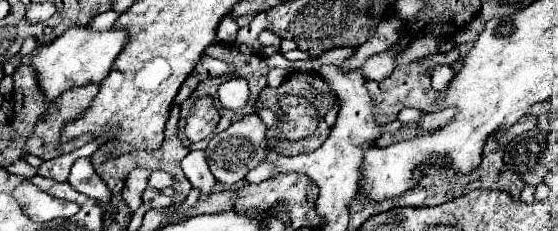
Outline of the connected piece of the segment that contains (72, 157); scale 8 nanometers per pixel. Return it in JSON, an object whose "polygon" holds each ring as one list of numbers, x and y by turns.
{"polygon":[[91,140,89,144,85,144,83,148,77,148,69,154,63,154,63,156,57,156,49,162,43,162,39,166,39,174,41,176,47,176,51,180,57,180,57,182,67,182,67,176,69,176,69,170,73,166,73,162,81,156,91,156,95,150,99,148,99,140]]}

